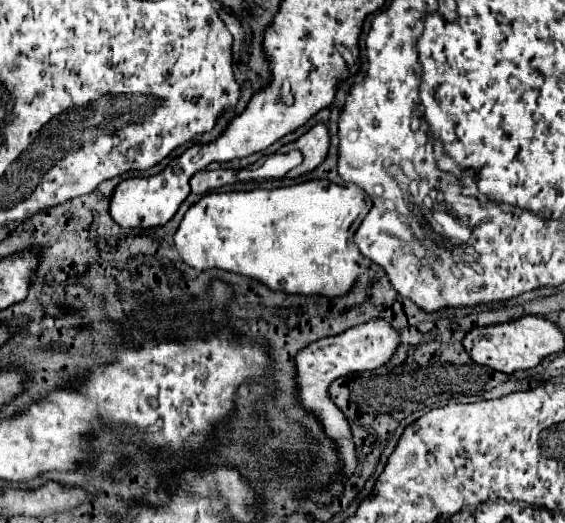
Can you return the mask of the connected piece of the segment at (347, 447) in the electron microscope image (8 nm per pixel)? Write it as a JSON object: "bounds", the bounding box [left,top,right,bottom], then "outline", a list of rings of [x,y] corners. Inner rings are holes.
{"bounds":[296,319,400,503],"outline":[[[370,319],[364,325],[356,325],[356,327],[344,331],[340,335],[324,337],[324,339],[308,345],[306,349],[302,349],[296,355],[296,369],[298,369],[296,381],[298,381],[298,387],[300,387],[300,401],[306,409],[310,409],[320,419],[324,431],[338,443],[340,461],[344,465],[342,477],[334,479],[330,483],[330,487],[326,487],[324,493],[310,495],[312,501],[330,503],[332,499],[336,499],[342,493],[342,487],[348,479],[348,473],[354,473],[354,469],[356,469],[356,453],[354,453],[350,425],[348,425],[346,417],[342,415],[342,411],[328,397],[330,383],[338,377],[342,377],[342,375],[352,373],[352,371],[366,371],[366,369],[382,367],[386,361],[390,361],[390,357],[394,357],[398,347],[400,347],[400,331],[396,331],[386,319]]]}

